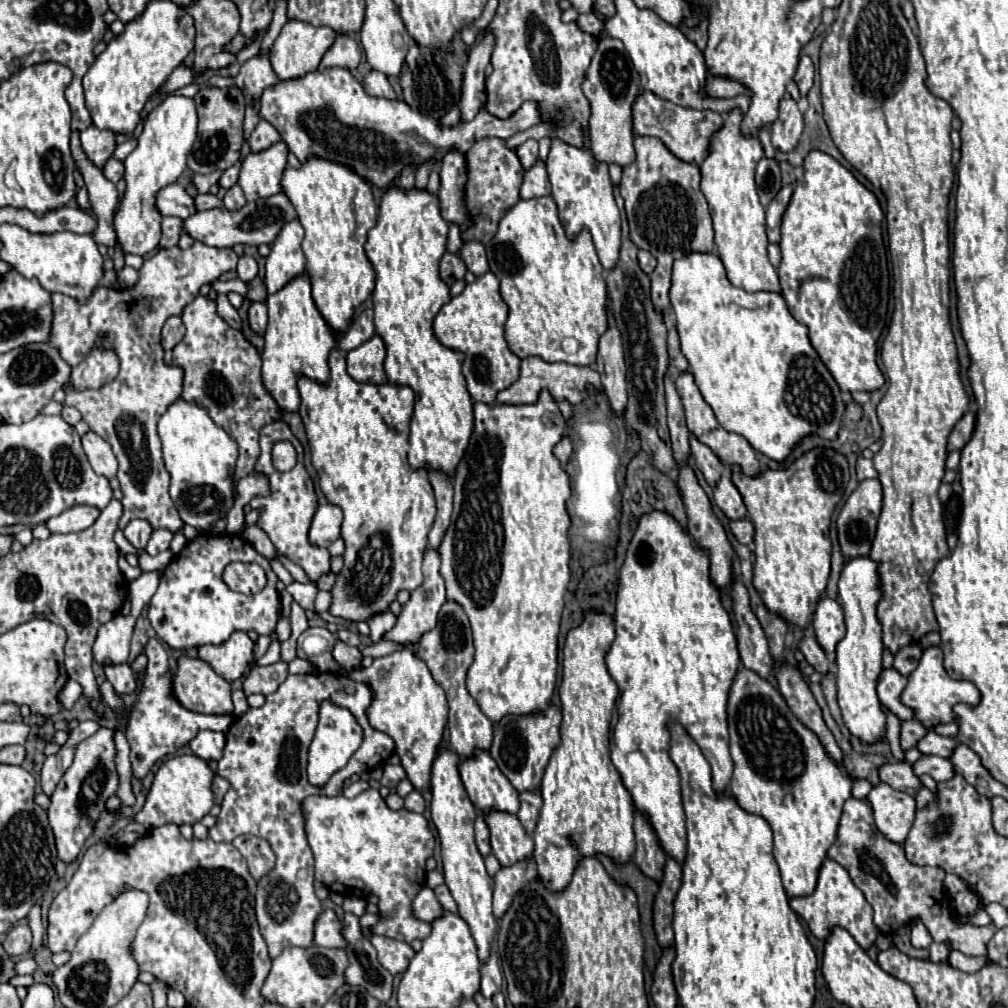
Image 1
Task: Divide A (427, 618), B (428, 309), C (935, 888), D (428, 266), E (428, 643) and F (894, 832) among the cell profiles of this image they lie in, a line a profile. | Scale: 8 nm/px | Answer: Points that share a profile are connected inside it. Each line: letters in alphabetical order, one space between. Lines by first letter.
A
B D
C
E
F

